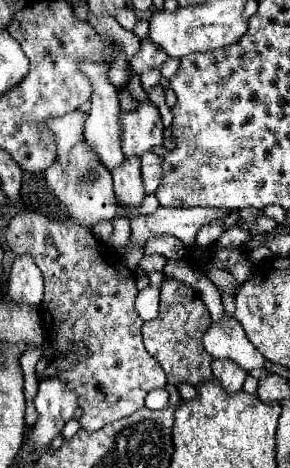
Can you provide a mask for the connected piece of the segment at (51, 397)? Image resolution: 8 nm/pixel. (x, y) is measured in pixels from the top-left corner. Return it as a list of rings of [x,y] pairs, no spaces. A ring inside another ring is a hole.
[[[56,377],[40,381],[38,395],[34,399],[38,421],[26,433],[32,441],[32,451],[46,451],[54,437],[60,435],[66,421],[72,419],[78,407],[78,397]]]

